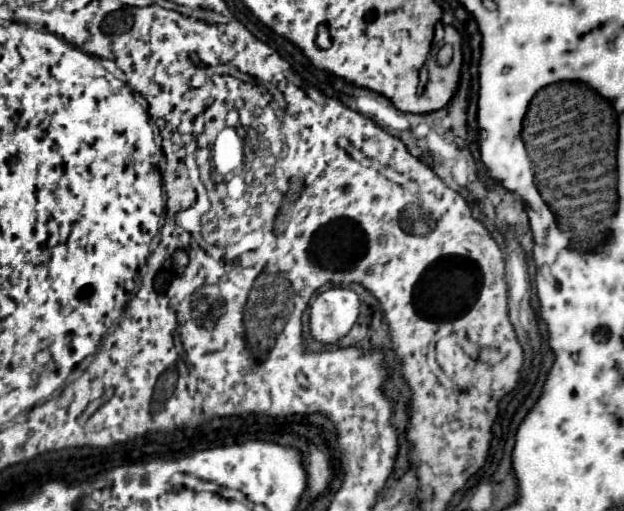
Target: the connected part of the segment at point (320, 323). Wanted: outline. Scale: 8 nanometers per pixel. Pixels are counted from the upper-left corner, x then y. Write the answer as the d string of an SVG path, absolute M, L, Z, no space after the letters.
M331 287L313 301L311 313L311 335L321 343L337 343L357 321L359 297L349 287Z

